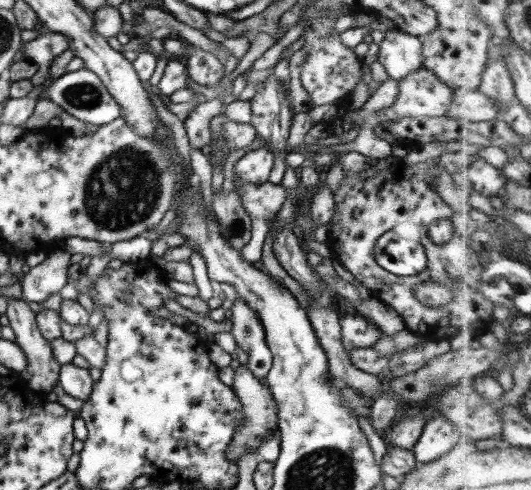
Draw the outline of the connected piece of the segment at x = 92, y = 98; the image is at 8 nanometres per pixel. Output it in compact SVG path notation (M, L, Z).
M85 68L60 76L40 94L39 98L48 98L51 102L63 108L67 114L77 118L77 120L82 120L95 126L109 124L122 116L121 107L105 88L99 76Z

